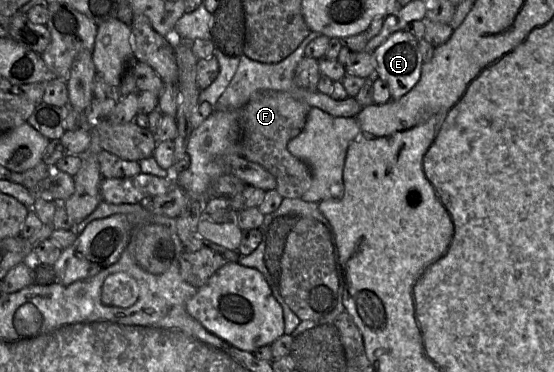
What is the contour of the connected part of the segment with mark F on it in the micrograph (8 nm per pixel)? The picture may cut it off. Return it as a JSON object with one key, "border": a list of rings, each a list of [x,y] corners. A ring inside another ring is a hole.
{"border":[[[304,56],[294,74],[295,88],[286,91],[263,91],[253,96],[242,108],[243,134],[239,156],[263,166],[277,181],[276,190],[284,198],[301,198],[309,189],[312,174],[309,166],[290,153],[288,143],[303,130],[311,107],[301,99],[303,91],[318,91],[318,60]]]}

